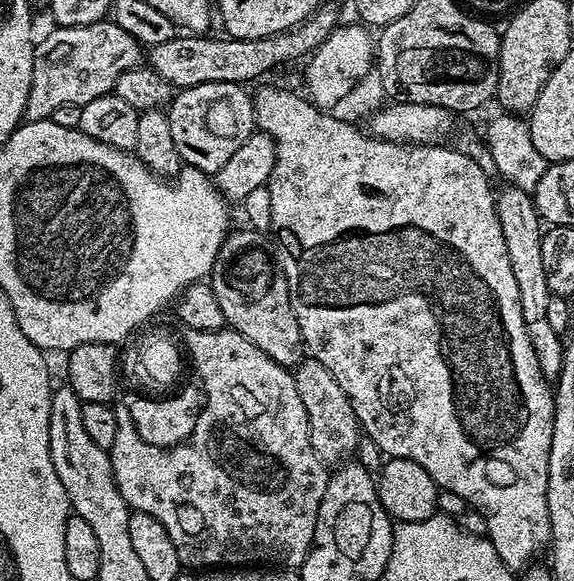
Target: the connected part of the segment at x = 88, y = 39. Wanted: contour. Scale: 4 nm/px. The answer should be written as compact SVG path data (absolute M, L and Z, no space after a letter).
M106 18L88 24L87 26L75 26L74 28L54 27L54 32L49 32L45 37L36 41L33 50L33 69L31 70L31 94L27 94L27 106L24 119L48 120L59 110L59 106L83 105L87 102L95 102L95 98L103 98L110 95L116 89L119 74L138 67L143 60L143 45L127 30L123 30L112 19Z

